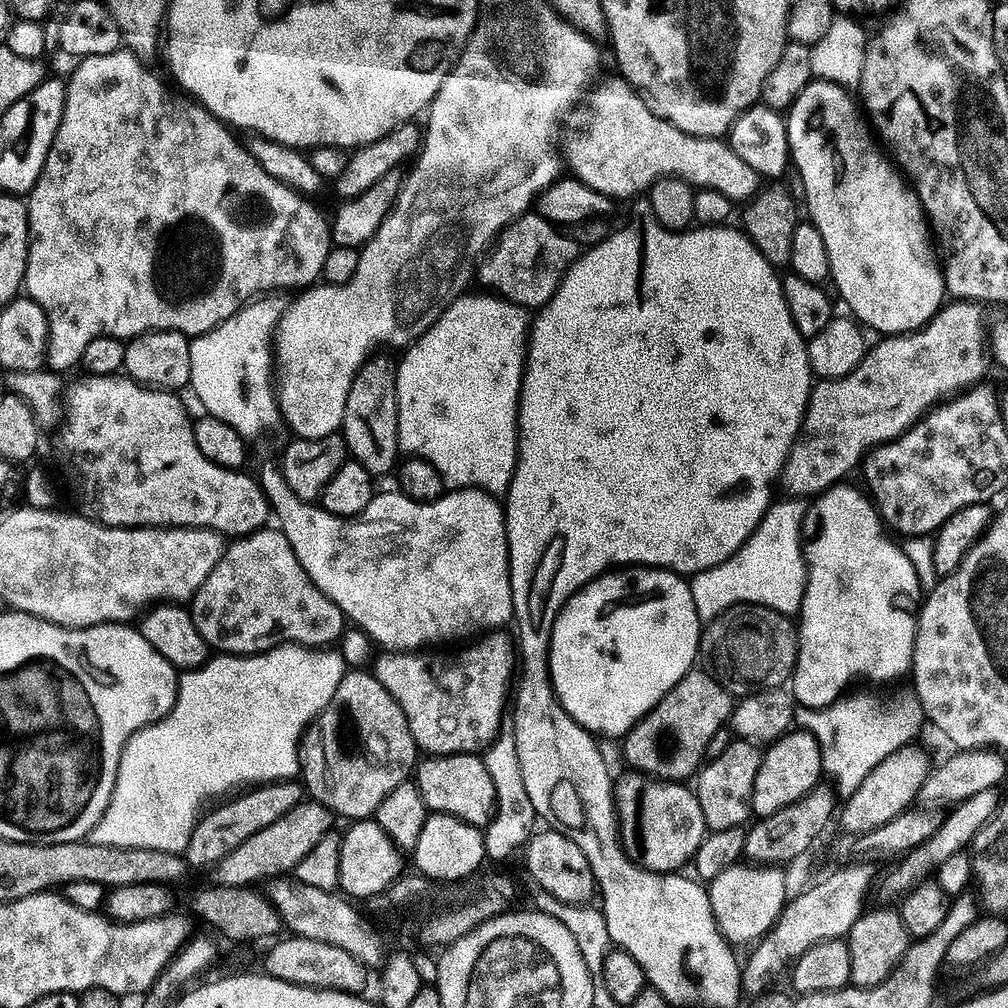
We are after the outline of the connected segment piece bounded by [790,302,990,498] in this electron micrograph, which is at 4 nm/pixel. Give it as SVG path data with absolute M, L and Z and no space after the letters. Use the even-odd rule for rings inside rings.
M975 302L949 303L923 330L881 339L881 344L873 348L871 345L865 351L864 360L850 375L840 380L820 380L813 387L800 437L792 447L790 457L793 465L804 467L800 472L800 488L808 498L815 498L847 481L848 475L861 467L866 454L872 449L891 445L923 421L929 410L959 397L985 379L983 376L988 372L990 352L986 347L984 312L985 309Z

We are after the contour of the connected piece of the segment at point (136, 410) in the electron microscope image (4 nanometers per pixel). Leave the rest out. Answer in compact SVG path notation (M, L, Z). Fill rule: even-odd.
M117 374L115 376L90 376L85 375L84 380L76 380L67 385L66 388L66 411L63 413L63 423L60 425L58 431L55 433L56 438L56 456L60 459L60 464L64 467L64 480L68 483L68 488L72 491L72 496L76 499L79 515L87 516L88 519L96 521L98 524L104 524L107 528L206 528L209 532L218 532L225 538L239 538L241 536L249 536L255 532L267 529L268 516L273 515L272 505L268 503L268 495L260 489L259 479L247 476L247 471L237 470L234 468L223 468L214 462L210 462L210 458L206 458L206 454L202 454L202 450L198 450L198 442L194 438L194 420L193 417L188 417L188 412L184 409L184 404L179 399L181 398L175 392L166 392L158 388L149 388L146 384L139 384L137 380L129 378L124 374Z

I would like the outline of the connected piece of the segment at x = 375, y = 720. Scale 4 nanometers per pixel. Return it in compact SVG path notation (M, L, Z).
M350 670L344 675L342 686L338 686L338 694L330 698L330 706L326 706L320 716L318 727L324 739L324 762L332 779L332 788L327 793L332 799L332 811L337 817L345 816L348 822L373 819L382 802L386 802L386 798L390 798L398 786L409 783L418 767L418 749L414 734L410 734L406 714L402 714L402 706L398 706L386 686L382 686L371 671Z

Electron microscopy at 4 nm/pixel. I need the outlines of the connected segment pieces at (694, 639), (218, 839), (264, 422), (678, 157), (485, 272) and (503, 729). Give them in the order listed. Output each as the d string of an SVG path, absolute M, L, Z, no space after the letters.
M628 566L623 570L604 573L597 580L590 581L581 592L574 594L568 605L561 610L560 615L556 618L556 625L552 631L552 649L548 655L548 668L552 672L552 688L556 691L556 698L560 702L560 707L576 723L581 724L585 730L597 737L617 736L617 738L623 738L627 736L639 720L649 716L655 708L659 708L663 699L674 690L674 686L678 686L678 682L682 682L688 672L697 667L696 656L701 655L701 635L702 621L694 606L692 585L685 577L662 568L646 568L643 566Z
M272 782L267 786L256 786L245 791L248 792L245 796L240 796L237 800L214 809L208 817L205 815L192 831L192 837L188 843L186 863L189 869L215 869L228 856L234 854L244 842L253 838L254 834L266 830L268 826L284 818L306 800L306 794L298 785L299 783L296 782Z
M280 298L257 299L212 332L191 341L191 391L196 391L207 415L234 426L249 442L282 420L274 387L274 337L285 307Z
M615 78L605 84L597 83L587 97L588 129L585 132L576 132L568 141L563 141L562 156L572 167L571 175L582 181L586 186L598 190L598 194L611 196L613 201L628 200L639 192L647 193L653 184L669 178L685 180L693 189L704 192L716 191L733 202L747 202L760 191L762 178L738 154L734 154L731 143L723 139L707 140L686 134L678 130L668 120L663 120L656 113L656 109L648 103L641 93L637 92L627 80Z
M529 214L520 220L514 220L498 237L498 243L485 255L478 269L478 284L480 282L484 290L495 294L501 300L509 300L512 304L525 310L539 310L552 300L554 294L560 289L560 283L564 280L573 264L581 255L582 249L571 235L564 236L557 225L551 224L547 218L539 214Z
M506 716L496 736L495 742L485 751L484 761L490 776L494 781L497 810L493 821L485 831L485 844L487 857L502 862L508 859L518 848L519 850L530 840L533 835L534 822L538 817L526 791L525 775L522 774L521 758L518 756L515 719Z

